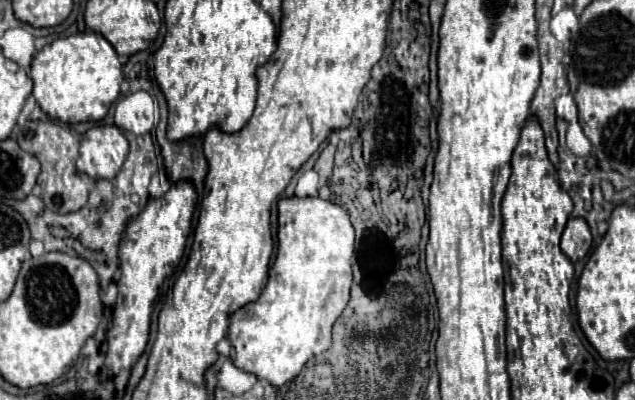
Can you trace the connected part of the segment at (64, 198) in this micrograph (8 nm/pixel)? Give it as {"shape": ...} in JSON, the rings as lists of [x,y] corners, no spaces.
{"shape":[[[27,121],[23,125],[21,135],[19,135],[17,141],[19,141],[23,151],[29,151],[41,163],[41,175],[39,175],[37,183],[43,189],[41,197],[43,197],[47,209],[57,211],[57,213],[79,211],[87,203],[89,187],[85,185],[79,171],[75,169],[77,147],[79,147],[77,137],[67,127],[61,127],[61,125],[53,123],[53,121]]]}

